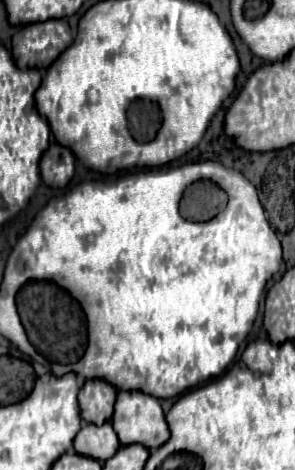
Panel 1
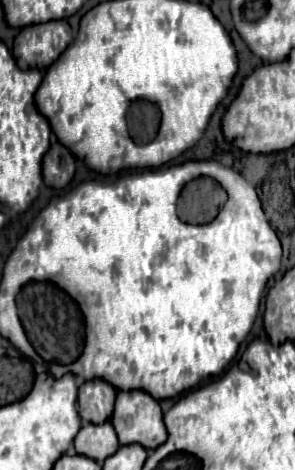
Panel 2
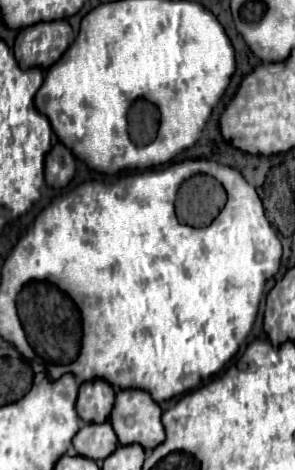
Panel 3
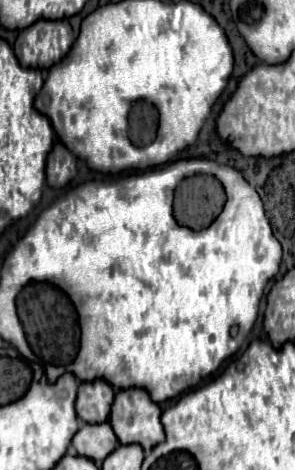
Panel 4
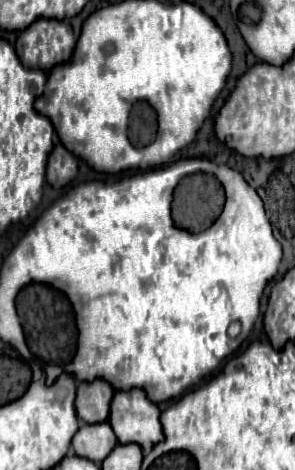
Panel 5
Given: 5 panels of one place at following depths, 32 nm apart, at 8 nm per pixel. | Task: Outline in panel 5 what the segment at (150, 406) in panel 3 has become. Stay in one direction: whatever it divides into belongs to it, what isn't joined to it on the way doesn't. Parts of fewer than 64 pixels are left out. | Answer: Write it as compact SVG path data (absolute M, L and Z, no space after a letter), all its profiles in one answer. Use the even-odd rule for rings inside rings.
M138 388L114 394L108 422L112 424L120 444L134 442L144 450L150 450L154 444L164 440L160 410Z

